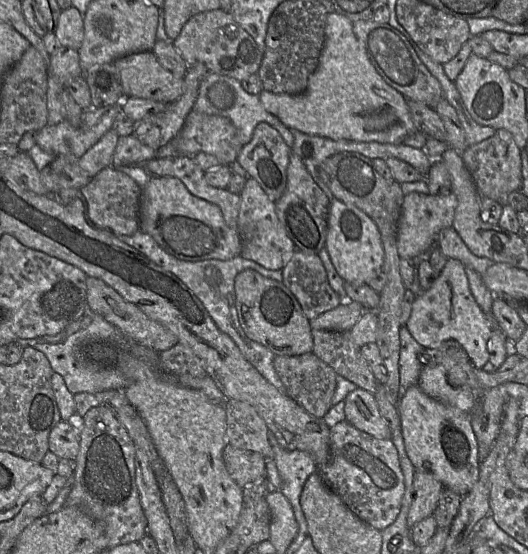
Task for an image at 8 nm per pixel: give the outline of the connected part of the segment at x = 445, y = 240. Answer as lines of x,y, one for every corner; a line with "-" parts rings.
452,226
440,232
435,245
441,249
448,259
457,259
465,267
472,268
480,275
484,274
487,268
495,263
488,258
474,255

